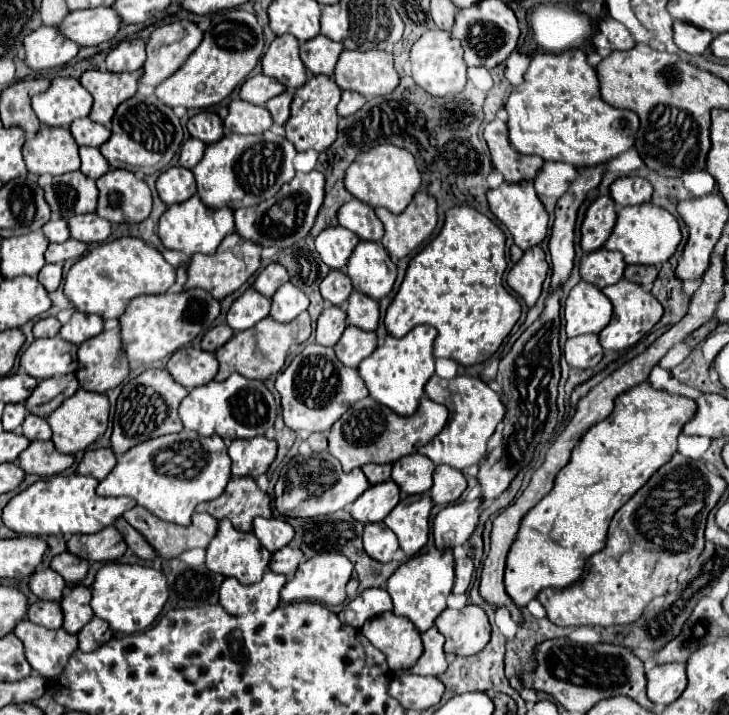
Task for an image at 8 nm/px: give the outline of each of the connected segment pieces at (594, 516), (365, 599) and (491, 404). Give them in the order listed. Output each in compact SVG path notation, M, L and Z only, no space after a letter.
M648 381L632 387L616 399L614 413L594 425L574 447L570 463L558 473L552 491L522 519L518 537L510 547L506 559L504 587L510 599L522 609L526 607L542 589L556 587L562 589L580 579L584 563L590 555L598 553L606 545L608 525L614 513L656 473L658 467L670 461L676 453L676 437L682 427L694 417L696 403L682 395L670 395L660 389L652 389Z
M364 589L356 599L352 599L340 613L340 621L360 629L370 617L392 611L392 597L384 589Z
M432 375L424 391L432 401L448 407L450 419L442 429L442 433L436 435L428 445L418 449L418 453L430 457L436 465L450 465L458 471L474 463L480 463L486 455L486 445L490 435L504 417L504 405L500 401L500 395L494 393L482 379L466 377L466 375L452 379L440 379L438 375Z

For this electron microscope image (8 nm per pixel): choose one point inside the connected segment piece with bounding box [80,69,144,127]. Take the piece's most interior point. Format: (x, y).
(109, 90)

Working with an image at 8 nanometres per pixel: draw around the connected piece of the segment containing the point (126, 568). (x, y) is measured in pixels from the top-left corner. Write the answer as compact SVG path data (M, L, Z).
M106 563L96 573L90 605L94 609L94 615L108 621L114 633L130 635L148 629L154 623L154 619L160 615L166 601L168 601L168 587L164 573L142 565Z

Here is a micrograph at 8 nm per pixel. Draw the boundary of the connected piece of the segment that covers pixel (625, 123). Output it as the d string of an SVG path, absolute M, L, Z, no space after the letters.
M570 49L564 53L536 53L524 83L514 87L506 105L508 131L512 147L522 155L540 155L544 161L564 161L574 167L594 167L606 163L620 153L634 147L634 135L638 131L638 115L628 109L618 109L602 101L596 69L588 65L582 49Z

